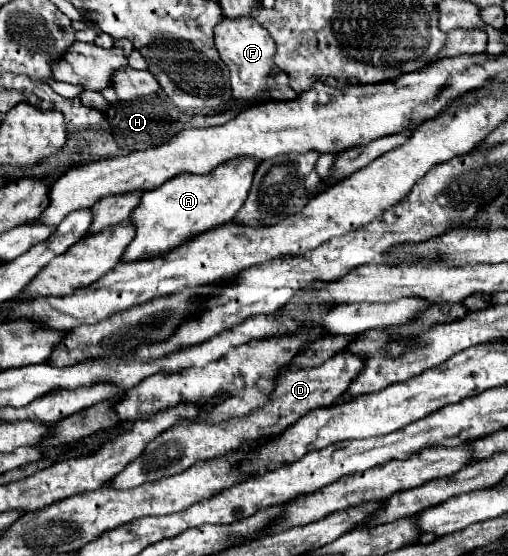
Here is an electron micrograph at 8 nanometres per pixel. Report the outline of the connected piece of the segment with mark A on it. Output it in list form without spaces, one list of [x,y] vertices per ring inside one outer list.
[[[239,157],[227,161],[227,165],[219,165],[219,169],[213,169],[209,175],[179,175],[155,191],[143,193],[139,205],[129,215],[135,237],[127,245],[121,263],[167,253],[197,233],[231,223],[247,199],[257,165],[259,161],[251,157]]]

